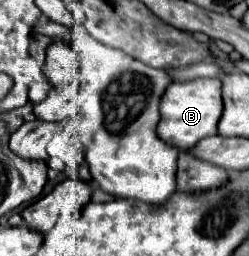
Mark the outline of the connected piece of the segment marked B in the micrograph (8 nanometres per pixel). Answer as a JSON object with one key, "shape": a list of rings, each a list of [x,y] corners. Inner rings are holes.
{"shape":[[[194,78],[188,82],[172,82],[160,98],[158,138],[180,150],[190,150],[198,140],[216,134],[216,124],[222,116],[222,82],[220,78]]]}

